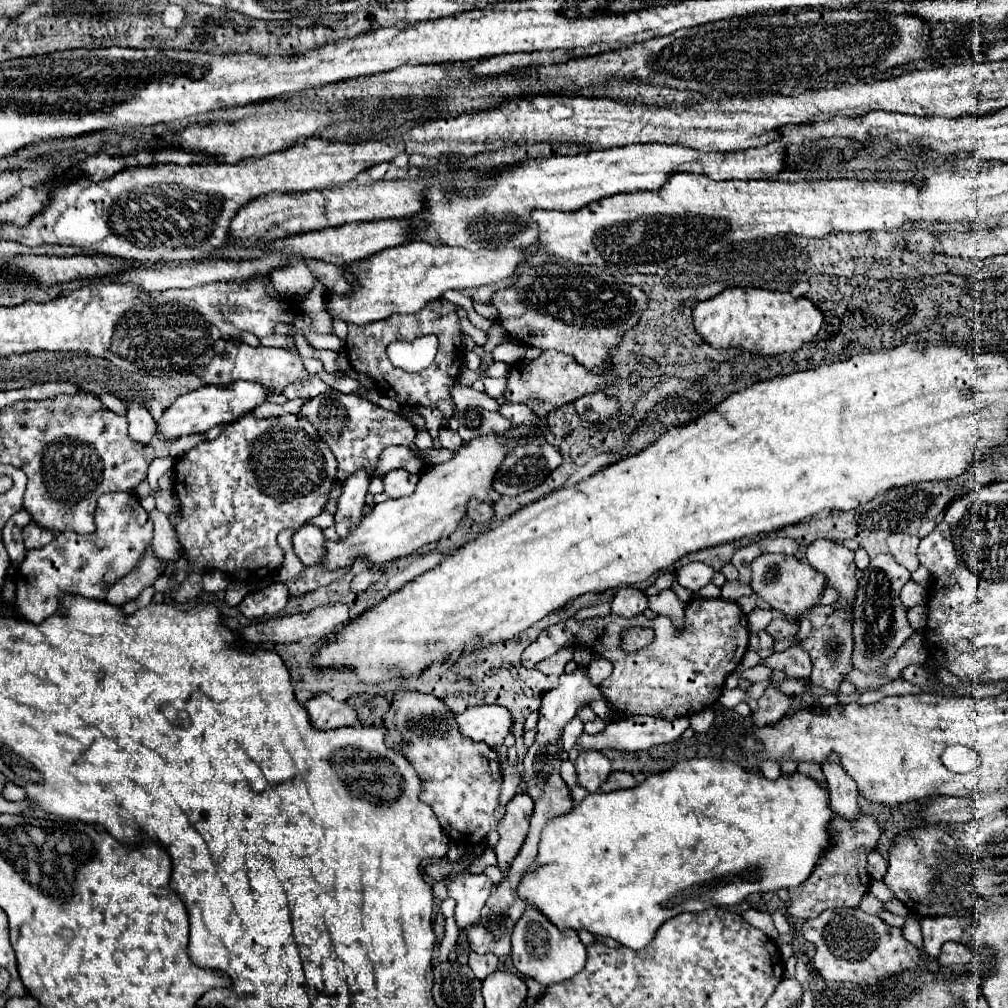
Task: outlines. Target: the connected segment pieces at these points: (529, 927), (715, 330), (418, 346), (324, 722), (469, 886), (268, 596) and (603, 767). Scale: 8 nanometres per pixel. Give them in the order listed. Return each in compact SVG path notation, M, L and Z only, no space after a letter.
M527 906L527 910L523 912L513 930L513 952L511 952L513 966L519 970L521 976L529 976L543 986L551 986L569 980L577 972L581 972L585 966L585 956L587 956L585 946L581 944L577 934L559 934L559 930L555 930L555 926L551 926L551 922L543 918L543 914Z
M727 288L709 300L697 302L693 326L713 348L745 348L752 354L777 355L795 352L805 342L811 342L823 326L823 314L811 300L793 298L789 292Z
M435 335L417 338L415 342L393 342L387 346L389 360L407 372L423 372L431 365L437 351L438 340Z
M329 694L313 696L305 710L309 714L311 726L317 730L331 730L331 728L343 728L343 726L355 726L357 714L347 702L339 702L331 698Z
M457 874L445 876L445 886L449 896L457 902L455 920L461 930L479 922L479 912L485 906L489 892L493 888L491 878L485 874Z
M275 582L263 590L251 592L247 594L241 604L239 610L243 616L247 618L261 618L261 616L273 616L279 610L285 608L285 604L289 602L289 594L287 594L287 586L281 582Z
M595 750L581 752L579 758L575 760L575 768L577 768L579 786L591 794L597 792L607 780L607 776L613 772L611 762L601 752L595 752Z

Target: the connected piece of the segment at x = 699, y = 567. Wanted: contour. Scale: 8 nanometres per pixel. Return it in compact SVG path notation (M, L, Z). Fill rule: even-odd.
M691 562L691 564L685 564L679 572L677 572L677 582L691 590L691 592L697 592L699 588L703 588L705 584L711 582L711 576L713 576L713 568L703 564L703 562Z

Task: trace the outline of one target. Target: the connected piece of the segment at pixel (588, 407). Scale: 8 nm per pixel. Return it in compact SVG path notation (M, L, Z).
M589 394L575 402L575 410L581 420L589 424L603 424L619 414L619 402L609 398L607 394Z

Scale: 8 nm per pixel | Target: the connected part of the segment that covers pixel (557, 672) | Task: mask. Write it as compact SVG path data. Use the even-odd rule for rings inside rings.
M559 650L553 656L541 660L535 668L539 672L543 672L545 676L561 676L563 674L563 668L565 668L565 664L569 660L573 660L573 650Z

